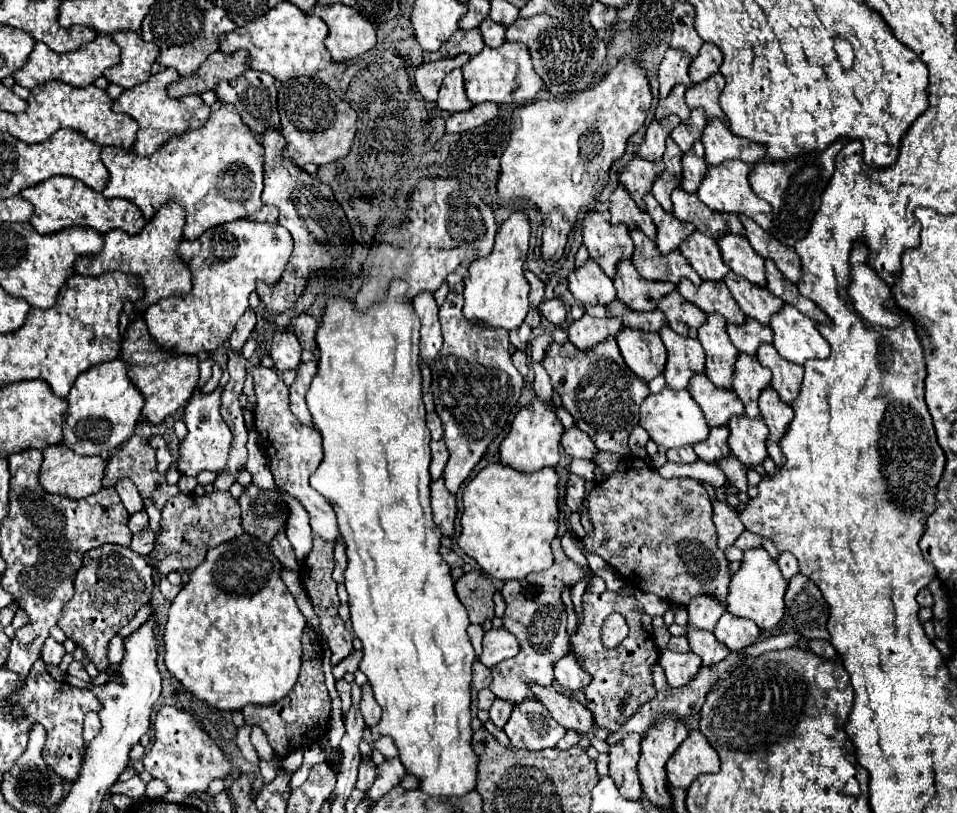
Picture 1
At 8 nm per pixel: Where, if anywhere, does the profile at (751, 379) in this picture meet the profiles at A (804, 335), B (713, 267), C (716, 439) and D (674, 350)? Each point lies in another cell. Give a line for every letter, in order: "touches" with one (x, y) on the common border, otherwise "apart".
A: apart
B: apart
C: apart
D: apart

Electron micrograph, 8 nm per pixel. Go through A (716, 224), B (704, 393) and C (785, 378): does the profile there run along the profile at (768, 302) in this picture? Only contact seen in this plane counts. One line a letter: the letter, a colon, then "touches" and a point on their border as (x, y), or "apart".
A: apart
B: apart
C: apart

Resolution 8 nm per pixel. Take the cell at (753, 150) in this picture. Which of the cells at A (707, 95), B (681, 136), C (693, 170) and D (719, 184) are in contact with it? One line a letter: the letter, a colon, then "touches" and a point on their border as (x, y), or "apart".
A: touches (716, 116)
B: touches (703, 128)
C: touches (704, 152)
D: touches (732, 159)

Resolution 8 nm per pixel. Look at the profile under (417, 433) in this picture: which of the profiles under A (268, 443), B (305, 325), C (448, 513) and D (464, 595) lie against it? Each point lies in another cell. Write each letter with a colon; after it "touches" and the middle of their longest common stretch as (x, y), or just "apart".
A: touches (317, 490)
B: touches (315, 336)
C: touches (432, 511)
D: touches (461, 603)

